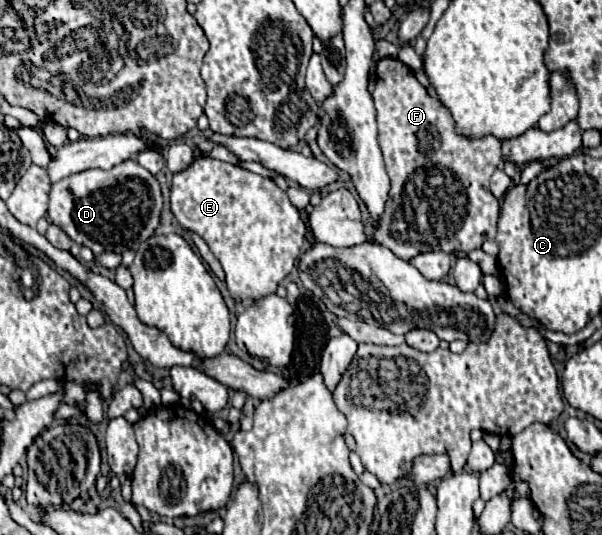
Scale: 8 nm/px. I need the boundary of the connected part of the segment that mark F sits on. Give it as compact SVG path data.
M381 59L377 63L377 85L373 91L373 99L375 99L375 109L377 109L377 127L379 127L379 145L383 151L383 159L385 159L385 169L387 175L391 179L391 191L389 191L389 201L385 207L385 215L381 215L381 221L377 221L375 225L375 235L373 241L389 247L399 259L403 261L411 261L417 253L425 253L425 251L445 251L445 253L469 253L471 249L477 249L483 245L483 241L493 239L495 231L497 231L497 219L499 219L499 201L493 197L493 193L489 191L489 179L493 175L493 169L497 169L499 163L503 163L503 155L501 155L501 141L497 137L483 137L483 139L465 139L465 137L457 137L455 135L455 121L449 115L449 111L437 101L431 99L425 91L425 87L415 79L413 71L403 65L397 59Z

